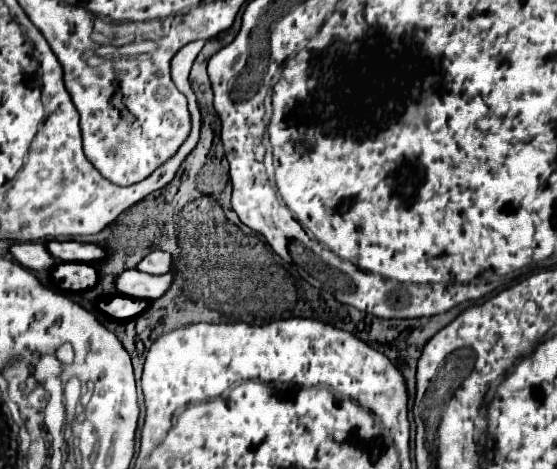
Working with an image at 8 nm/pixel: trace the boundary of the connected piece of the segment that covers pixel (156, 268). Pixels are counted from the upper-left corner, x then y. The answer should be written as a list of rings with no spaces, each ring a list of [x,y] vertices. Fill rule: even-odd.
[[[152,251],[146,259],[140,261],[138,269],[150,275],[164,275],[172,271],[172,255],[166,251]]]

